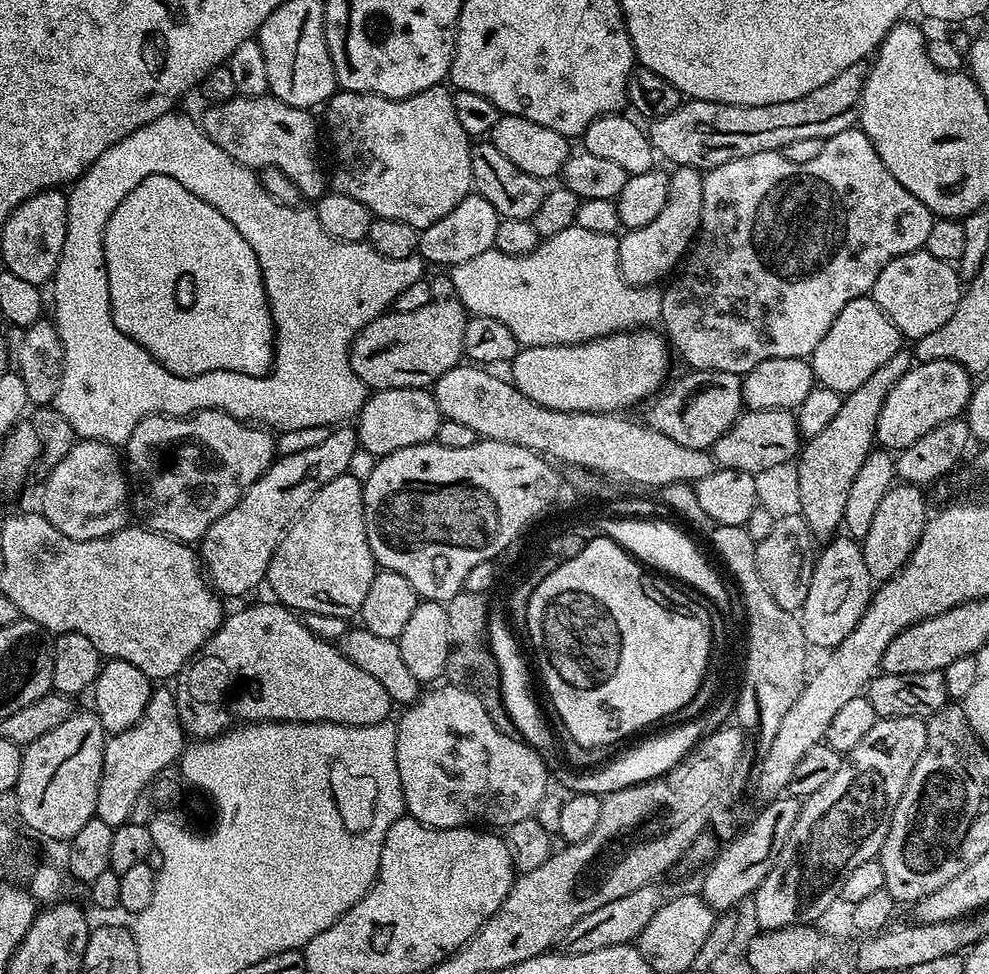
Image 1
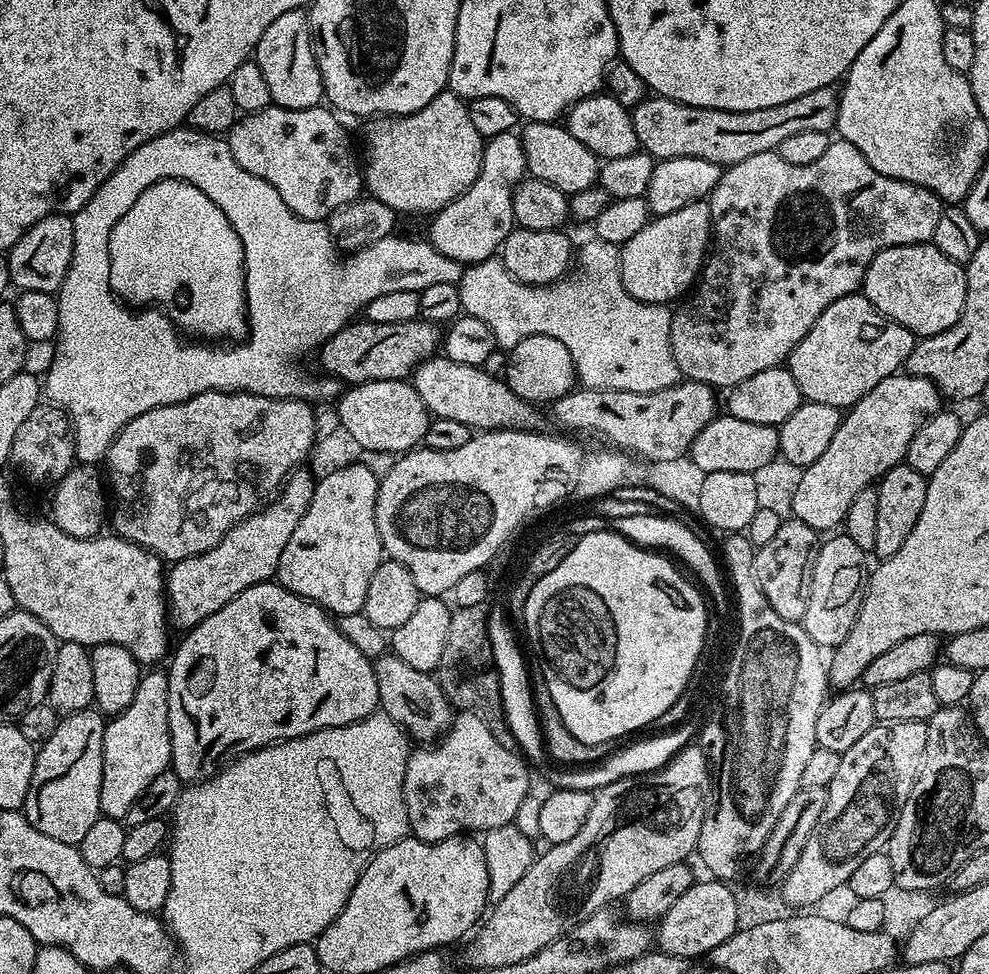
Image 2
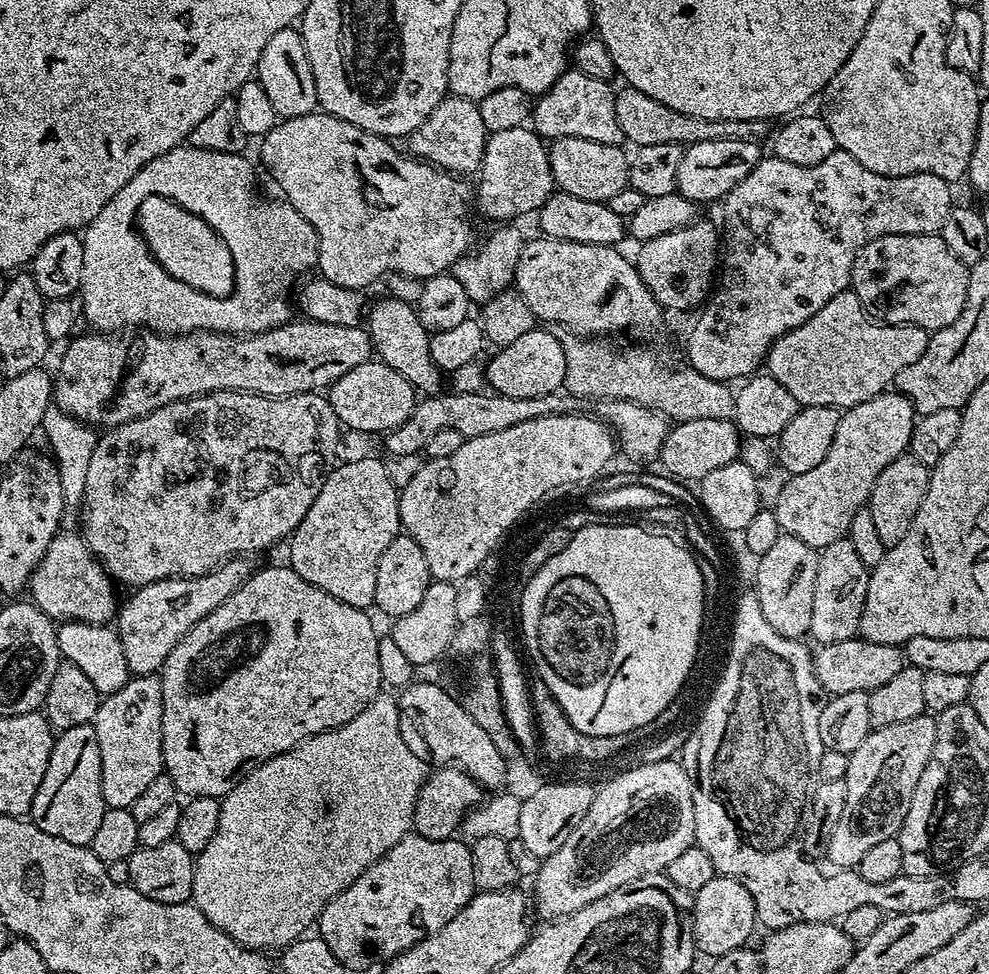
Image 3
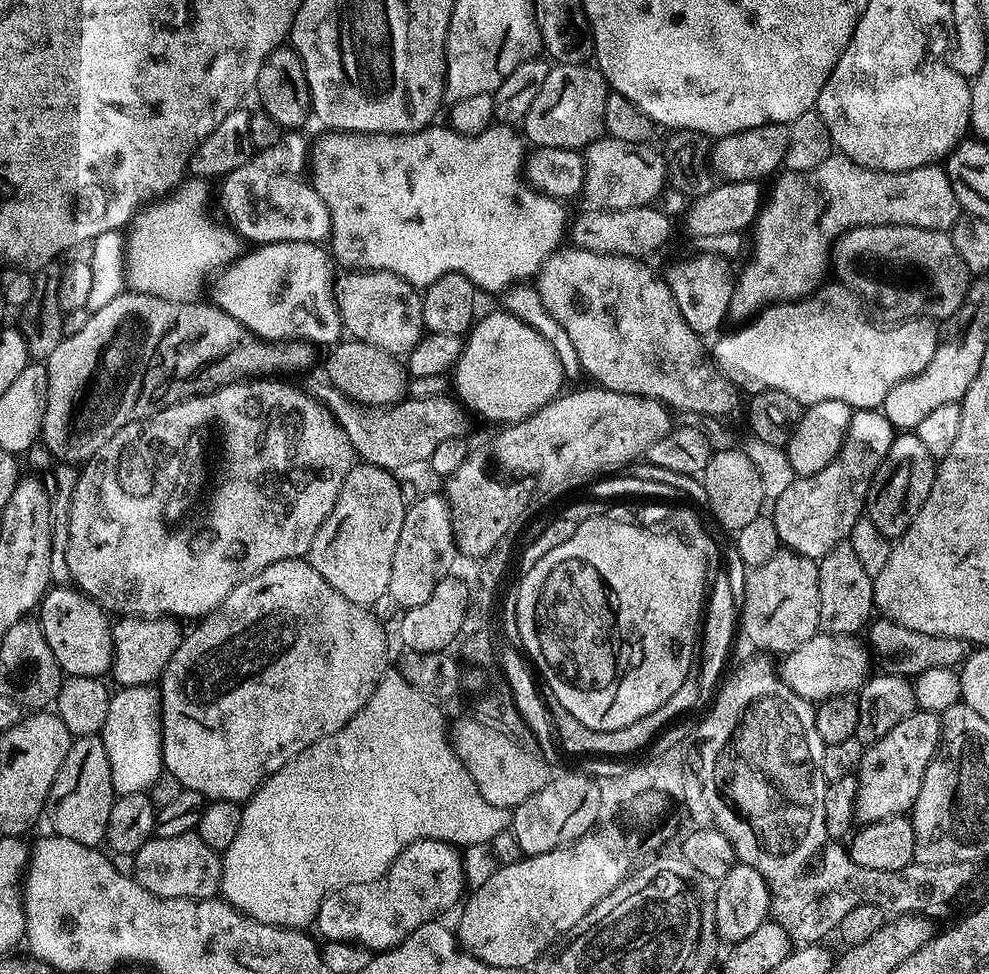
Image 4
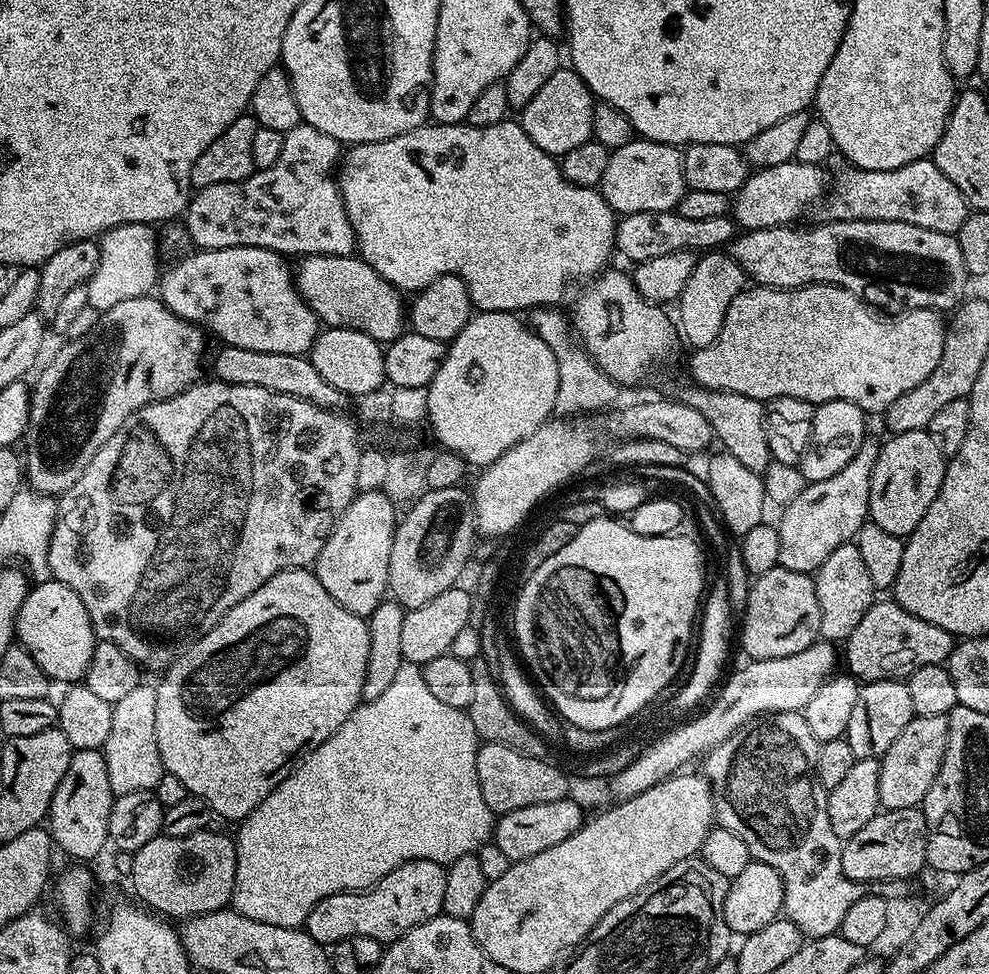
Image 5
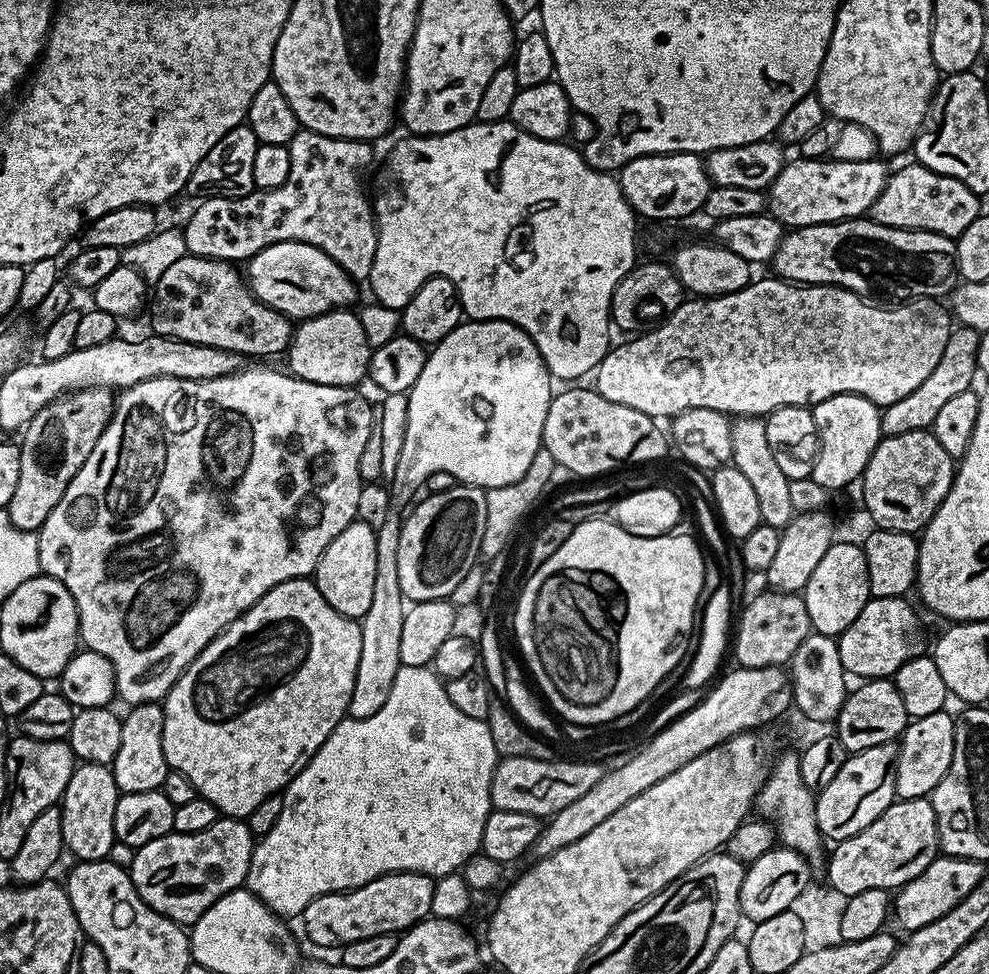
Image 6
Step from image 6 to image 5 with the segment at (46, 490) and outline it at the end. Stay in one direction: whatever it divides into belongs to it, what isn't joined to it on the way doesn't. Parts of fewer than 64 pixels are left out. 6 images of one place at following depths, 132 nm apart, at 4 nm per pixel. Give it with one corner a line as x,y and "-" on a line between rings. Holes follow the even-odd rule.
149,294
119,302
100,314
95,330
77,340
64,342
49,358
48,365
39,369
40,377
30,388
32,405
26,433
28,457
25,455
22,460
27,483
37,492
55,498
70,490
86,466
90,466
94,454
98,454
100,447
120,429
130,414
156,400
177,396
201,379
200,359
204,356
204,339
206,333
203,328
178,318
155,295
-
43,440
53,444
64,456
40,456
44,452
40,445

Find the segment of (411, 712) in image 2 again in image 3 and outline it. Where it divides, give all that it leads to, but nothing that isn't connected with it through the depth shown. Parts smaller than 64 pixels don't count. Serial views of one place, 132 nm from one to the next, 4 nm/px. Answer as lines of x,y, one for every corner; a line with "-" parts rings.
417,679
411,684
404,685
398,692
398,703
405,713
417,712
420,724
424,727
424,740
428,743
428,752
440,766
455,766
463,772
468,772
485,789
491,790
505,783
508,767
498,754
498,746
490,742
486,730
458,706
454,698
450,698
447,690
439,682
432,684
428,680

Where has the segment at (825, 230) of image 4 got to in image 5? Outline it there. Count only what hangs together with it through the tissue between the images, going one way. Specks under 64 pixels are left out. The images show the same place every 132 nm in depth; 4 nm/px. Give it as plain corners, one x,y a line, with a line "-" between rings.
930,158
910,162
906,166
898,166
898,170
862,170
851,166
844,169
836,176
836,181
831,181
830,187
825,191
819,201
819,219
829,220
901,220
910,222
910,226
922,226
926,230
938,230
949,234
956,233
966,222
970,211
966,198
962,198
962,190
938,170
938,166

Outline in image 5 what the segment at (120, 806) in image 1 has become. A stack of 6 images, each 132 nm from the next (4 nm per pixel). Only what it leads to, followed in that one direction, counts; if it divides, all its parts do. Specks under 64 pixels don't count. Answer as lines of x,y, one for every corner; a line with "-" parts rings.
142,682
112,705
110,738
103,746
106,774
110,774
110,790
113,797
150,792
158,786
158,778
165,774
164,763
158,754
158,738
154,734
154,713
158,707
155,687

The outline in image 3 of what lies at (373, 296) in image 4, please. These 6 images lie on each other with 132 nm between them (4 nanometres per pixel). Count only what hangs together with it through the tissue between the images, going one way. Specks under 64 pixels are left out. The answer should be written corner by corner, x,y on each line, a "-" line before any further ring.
380,300
371,305
366,316
366,331
372,337
375,353
383,363
389,364
417,393
425,397
437,395
441,391
440,379
442,373
434,358
430,356
428,329
422,326
420,317
413,305
407,300

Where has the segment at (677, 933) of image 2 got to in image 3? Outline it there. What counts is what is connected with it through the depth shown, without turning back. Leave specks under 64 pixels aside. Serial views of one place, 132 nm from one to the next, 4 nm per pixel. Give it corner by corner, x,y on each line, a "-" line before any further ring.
717,874
713,880
706,882
706,886
694,893
692,934
697,949
703,955
705,952
709,958
715,958
733,952
735,948
745,947
751,941
748,939
755,928
758,928
756,903
750,890
746,890
740,880

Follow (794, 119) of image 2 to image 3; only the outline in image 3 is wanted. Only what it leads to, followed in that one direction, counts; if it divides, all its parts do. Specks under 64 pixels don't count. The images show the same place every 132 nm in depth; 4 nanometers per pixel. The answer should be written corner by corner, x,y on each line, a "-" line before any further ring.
624,86
621,89
616,92
614,114
618,114
618,126
622,126
625,141
629,145
632,143
632,146
636,148
662,146
663,144
687,146
707,140
754,140
760,142
763,141
764,135
766,135
765,137
769,135
769,125
762,120
694,118
694,114
682,114
678,110
670,110
670,106
642,94
636,88

